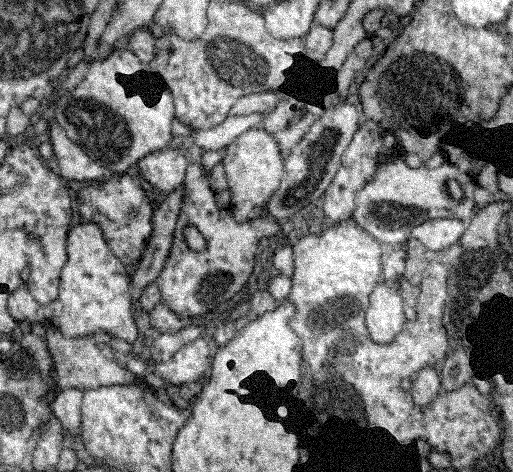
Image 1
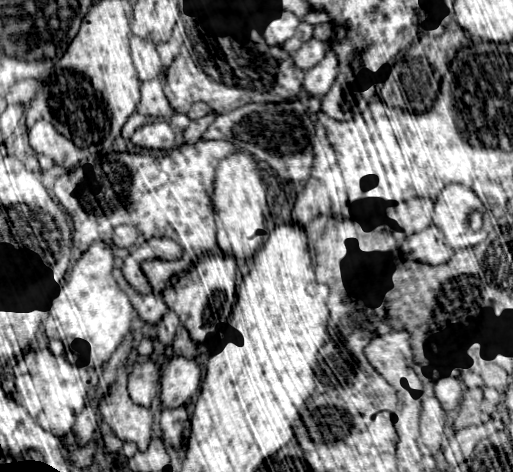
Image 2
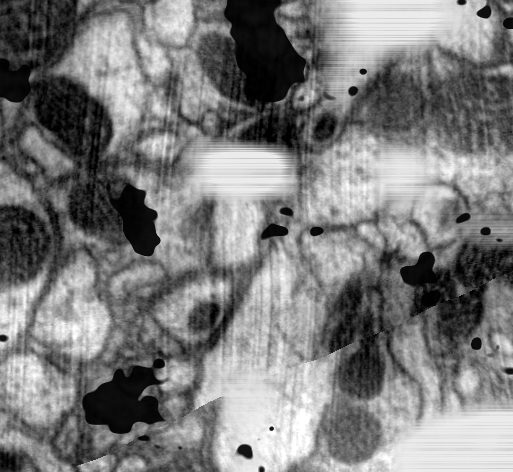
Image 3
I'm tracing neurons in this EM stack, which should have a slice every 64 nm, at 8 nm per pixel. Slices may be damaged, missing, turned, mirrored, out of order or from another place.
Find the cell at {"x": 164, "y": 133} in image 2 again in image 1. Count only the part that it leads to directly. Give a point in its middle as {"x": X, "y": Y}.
{"x": 166, "y": 170}

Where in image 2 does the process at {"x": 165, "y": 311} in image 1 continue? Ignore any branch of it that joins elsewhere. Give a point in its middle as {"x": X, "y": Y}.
{"x": 182, "y": 343}

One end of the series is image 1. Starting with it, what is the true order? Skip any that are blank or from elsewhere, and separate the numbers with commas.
1, 3, 2

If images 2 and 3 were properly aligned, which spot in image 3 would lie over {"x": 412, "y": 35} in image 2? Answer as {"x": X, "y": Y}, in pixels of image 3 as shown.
{"x": 392, "y": 63}

